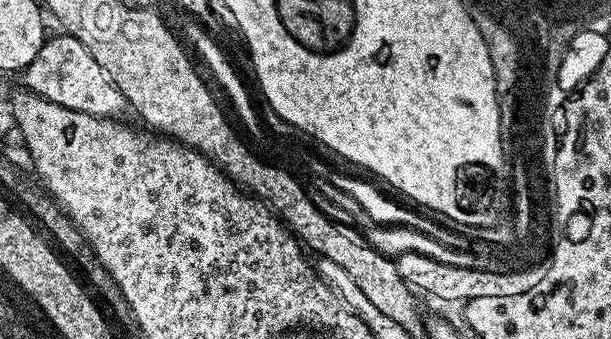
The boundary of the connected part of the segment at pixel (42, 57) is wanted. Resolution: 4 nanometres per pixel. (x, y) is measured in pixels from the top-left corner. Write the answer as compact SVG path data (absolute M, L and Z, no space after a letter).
M59 32L56 38L48 37L43 47L33 56L33 60L22 71L22 85L32 90L37 96L57 104L61 108L69 108L73 112L85 112L98 118L118 119L122 110L128 109L125 96L109 80L109 72L89 56L89 48L81 44L72 34Z

